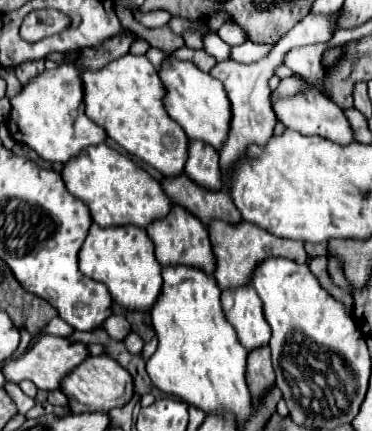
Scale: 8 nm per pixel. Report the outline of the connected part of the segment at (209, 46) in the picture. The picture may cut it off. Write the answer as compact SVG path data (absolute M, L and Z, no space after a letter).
M216 33L206 35L206 39L204 39L204 51L210 53L212 57L216 57L218 61L230 59L230 45L226 45Z

